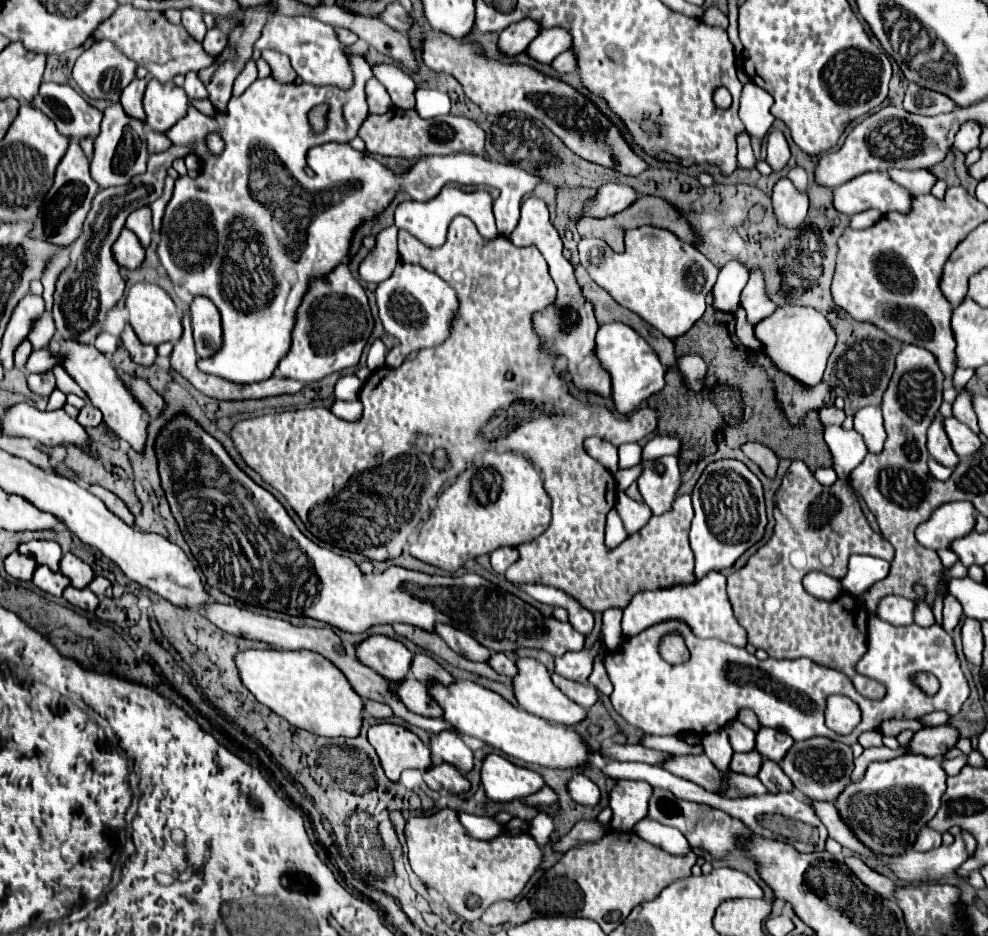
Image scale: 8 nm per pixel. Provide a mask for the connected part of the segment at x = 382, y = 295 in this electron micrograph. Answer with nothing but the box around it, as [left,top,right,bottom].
[377,264,459,352]

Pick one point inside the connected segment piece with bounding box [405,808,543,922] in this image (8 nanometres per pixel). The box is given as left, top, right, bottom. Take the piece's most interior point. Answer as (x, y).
(471, 874)

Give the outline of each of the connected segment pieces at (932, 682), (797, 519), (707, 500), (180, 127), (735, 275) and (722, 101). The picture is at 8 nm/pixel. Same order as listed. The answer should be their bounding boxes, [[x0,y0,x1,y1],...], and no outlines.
[[917,674,939,694],[727,462,893,700],[691,460,767,580],[157,54,539,384],[713,262,749,314],[713,87,731,109]]

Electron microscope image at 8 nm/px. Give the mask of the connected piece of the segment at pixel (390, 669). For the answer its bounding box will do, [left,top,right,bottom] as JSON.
[357,634,413,684]

